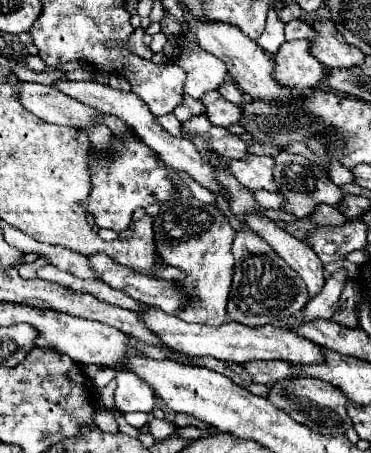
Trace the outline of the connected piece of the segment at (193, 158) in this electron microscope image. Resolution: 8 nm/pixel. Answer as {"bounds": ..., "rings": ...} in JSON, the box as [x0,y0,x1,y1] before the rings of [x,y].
{"bounds":[55,80,223,194],"rings":[[[57,80],[55,82],[55,88],[59,88],[63,94],[83,102],[83,104],[89,104],[93,106],[95,110],[103,112],[103,114],[115,114],[119,116],[121,120],[125,120],[135,132],[137,136],[151,148],[155,150],[155,154],[159,154],[159,158],[173,166],[175,170],[183,170],[187,172],[193,180],[197,180],[201,186],[205,186],[207,190],[211,192],[219,192],[223,194],[221,186],[215,182],[215,174],[211,170],[211,166],[201,158],[201,154],[195,150],[195,146],[189,142],[189,140],[183,140],[183,138],[175,138],[171,134],[167,134],[167,130],[163,130],[157,122],[157,118],[149,112],[147,104],[143,104],[133,92],[121,92],[121,90],[115,90],[111,86],[103,86],[103,84],[97,84],[97,82],[69,82],[69,80]]]}

